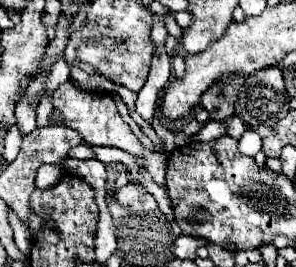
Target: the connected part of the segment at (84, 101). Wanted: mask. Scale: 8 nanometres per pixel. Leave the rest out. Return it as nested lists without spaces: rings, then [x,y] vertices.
[[[68,81],[68,83],[60,85],[54,91],[52,101],[54,101],[54,109],[62,111],[62,117],[66,121],[66,125],[72,127],[72,129],[76,129],[86,143],[90,143],[90,145],[110,145],[110,147],[124,149],[124,151],[128,151],[134,157],[140,157],[140,155],[146,157],[146,161],[144,161],[146,169],[150,171],[150,175],[154,177],[154,181],[160,187],[164,187],[164,183],[166,183],[164,175],[166,175],[166,161],[168,159],[164,155],[160,155],[160,153],[150,153],[148,149],[142,147],[142,143],[138,141],[138,137],[132,133],[130,125],[120,117],[118,105],[116,105],[116,101],[114,101],[112,95],[108,95],[104,91],[82,91],[82,89],[74,87]]]

